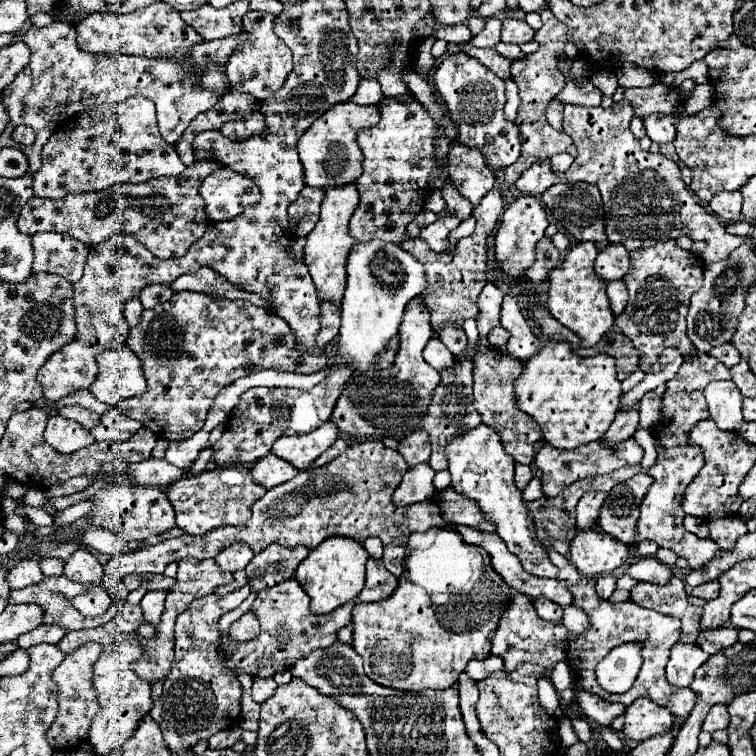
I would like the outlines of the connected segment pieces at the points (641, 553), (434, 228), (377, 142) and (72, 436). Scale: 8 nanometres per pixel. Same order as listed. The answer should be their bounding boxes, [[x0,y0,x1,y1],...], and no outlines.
[[631,540,659,558],[421,214,461,252],[349,98,437,244],[45,416,95,454]]

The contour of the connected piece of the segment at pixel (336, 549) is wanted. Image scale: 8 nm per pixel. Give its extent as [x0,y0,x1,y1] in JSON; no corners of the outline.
[295,538,369,614]

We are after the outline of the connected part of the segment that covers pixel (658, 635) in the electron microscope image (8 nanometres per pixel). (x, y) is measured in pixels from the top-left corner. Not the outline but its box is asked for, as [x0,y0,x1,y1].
[549,550,693,718]

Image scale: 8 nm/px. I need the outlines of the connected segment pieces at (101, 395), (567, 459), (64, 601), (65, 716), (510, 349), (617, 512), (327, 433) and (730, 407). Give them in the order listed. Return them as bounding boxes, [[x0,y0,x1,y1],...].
[[89,346,147,406],[535,438,643,496],[9,576,121,630],[47,644,103,750],[501,294,539,360],[597,472,651,544],[273,420,337,470],[705,380,743,432]]

